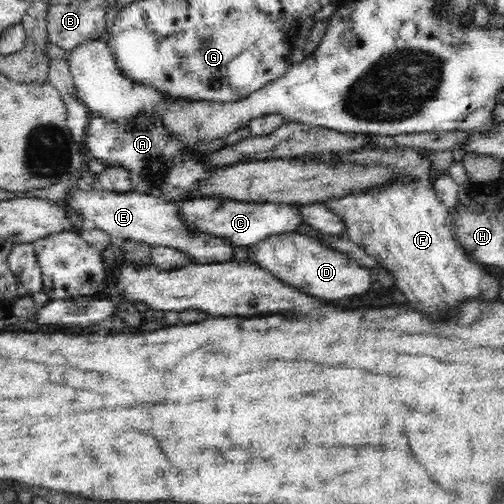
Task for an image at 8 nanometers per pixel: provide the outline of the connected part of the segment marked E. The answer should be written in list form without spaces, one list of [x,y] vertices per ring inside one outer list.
[[[72,186],[72,190],[66,194],[66,206],[72,208],[78,216],[82,216],[86,222],[94,224],[94,229],[98,228],[102,232],[109,234],[115,241],[134,241],[149,244],[150,246],[165,246],[177,248],[190,256],[189,260],[196,264],[212,264],[213,262],[228,262],[233,260],[234,247],[228,243],[224,244],[224,239],[220,240],[192,240],[192,236],[184,236],[180,232],[180,215],[176,216],[176,203],[169,203],[164,199],[157,199],[155,196],[141,195],[139,192],[124,192],[118,194],[110,192],[108,189],[99,189],[88,186],[88,190],[80,190],[80,186]]]

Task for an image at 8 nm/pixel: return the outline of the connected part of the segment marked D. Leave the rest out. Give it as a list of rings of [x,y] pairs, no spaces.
[[[296,231],[278,233],[249,245],[248,258],[250,258],[250,263],[268,270],[284,284],[294,286],[304,294],[310,294],[322,300],[358,296],[358,294],[368,292],[372,286],[377,286],[370,269],[361,267],[354,259],[336,249],[327,247],[326,244],[320,243],[313,237]]]

